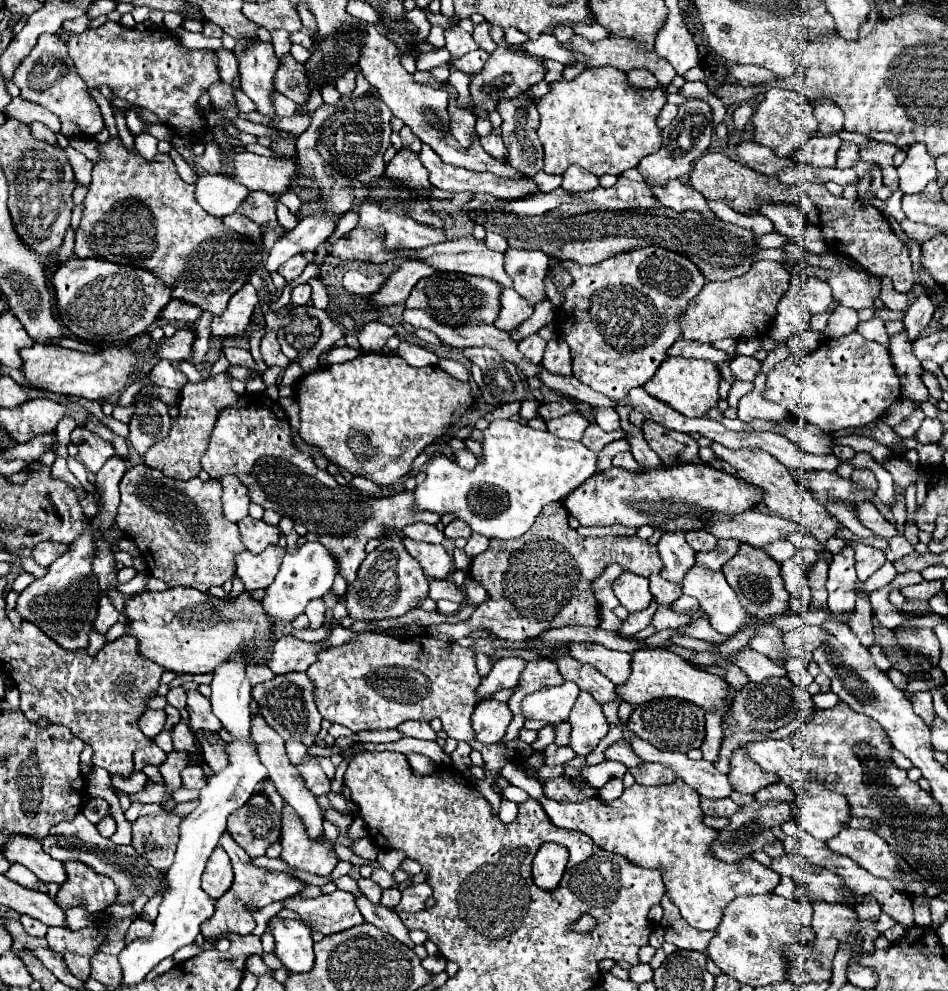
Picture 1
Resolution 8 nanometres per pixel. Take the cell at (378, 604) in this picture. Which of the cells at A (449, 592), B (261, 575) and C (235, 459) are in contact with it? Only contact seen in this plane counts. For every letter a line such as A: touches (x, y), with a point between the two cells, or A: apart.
A: touches (428, 586)
B: apart
C: touches (357, 574)

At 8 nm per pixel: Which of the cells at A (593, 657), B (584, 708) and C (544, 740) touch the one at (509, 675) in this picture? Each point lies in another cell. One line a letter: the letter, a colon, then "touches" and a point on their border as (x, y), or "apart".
A: apart
B: apart
C: apart

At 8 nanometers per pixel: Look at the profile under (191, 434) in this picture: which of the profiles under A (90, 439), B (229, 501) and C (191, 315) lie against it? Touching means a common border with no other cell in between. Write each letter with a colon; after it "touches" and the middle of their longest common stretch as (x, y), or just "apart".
A: apart
B: apart
C: apart

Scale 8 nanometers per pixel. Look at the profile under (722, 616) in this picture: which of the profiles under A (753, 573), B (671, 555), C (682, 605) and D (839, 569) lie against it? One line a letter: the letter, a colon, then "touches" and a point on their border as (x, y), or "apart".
A: touches (735, 591)
B: touches (685, 574)
C: touches (689, 595)
D: apart

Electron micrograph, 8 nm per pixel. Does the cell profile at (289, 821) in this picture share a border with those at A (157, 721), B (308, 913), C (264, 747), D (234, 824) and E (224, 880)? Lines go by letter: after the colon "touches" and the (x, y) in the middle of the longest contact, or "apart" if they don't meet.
A: apart
B: apart
C: touches (302, 824)
D: touches (280, 826)
E: apart

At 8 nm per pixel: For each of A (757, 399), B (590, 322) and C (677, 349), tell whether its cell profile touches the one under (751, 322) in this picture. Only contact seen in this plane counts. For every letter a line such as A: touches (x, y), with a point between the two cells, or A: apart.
A: apart
B: touches (687, 308)
C: touches (696, 340)

